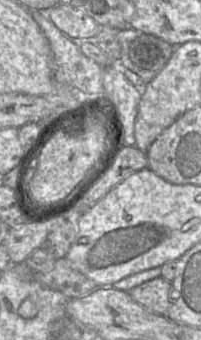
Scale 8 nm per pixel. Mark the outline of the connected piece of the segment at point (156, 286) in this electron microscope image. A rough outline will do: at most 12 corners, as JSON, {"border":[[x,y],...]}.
{"border":[[158,277],[128,291],[153,314],[166,316],[171,282]]}

